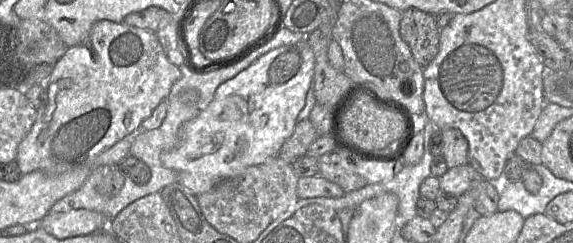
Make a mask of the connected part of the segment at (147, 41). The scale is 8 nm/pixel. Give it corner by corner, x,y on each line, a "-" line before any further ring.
109,20
96,22
93,24
87,40
83,44
69,47
65,54
51,67
50,76
45,81
48,91
48,102
37,109
36,121
18,147
16,162
22,173
25,175
33,171
43,171
48,174
62,174
89,164
105,149
113,146
125,136
138,132
141,123
152,114
162,101
168,98
174,83
179,80
181,75
181,69
167,58
155,32
125,25
123,22
115,23

